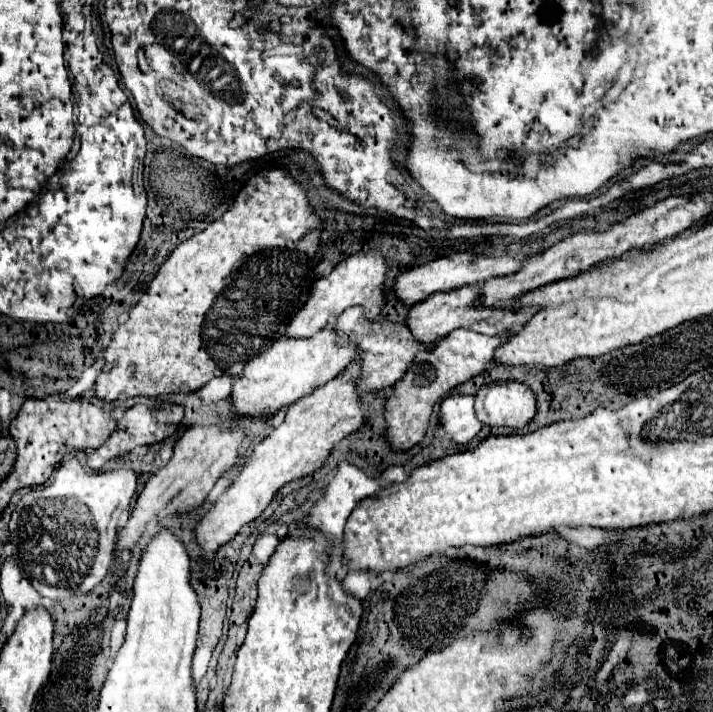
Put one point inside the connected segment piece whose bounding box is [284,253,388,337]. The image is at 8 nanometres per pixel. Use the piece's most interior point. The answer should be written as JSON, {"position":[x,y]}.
{"position":[359,279]}

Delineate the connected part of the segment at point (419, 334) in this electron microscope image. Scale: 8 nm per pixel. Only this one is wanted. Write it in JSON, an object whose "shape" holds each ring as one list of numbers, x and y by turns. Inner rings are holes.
{"shape":[[476,285,476,287,460,287,458,291,452,293,434,293,424,301,412,305,406,315,406,325,418,341,430,345,446,337,454,329,470,329,482,335,504,335,510,331,518,331,536,311,538,307,526,307,518,313,510,309,486,309,480,305,480,287]]}

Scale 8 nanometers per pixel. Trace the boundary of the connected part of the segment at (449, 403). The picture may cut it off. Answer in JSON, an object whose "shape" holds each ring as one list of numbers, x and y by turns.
{"shape":[[446,397,440,407,440,425,458,445,466,445,480,431,474,415,474,397]]}

